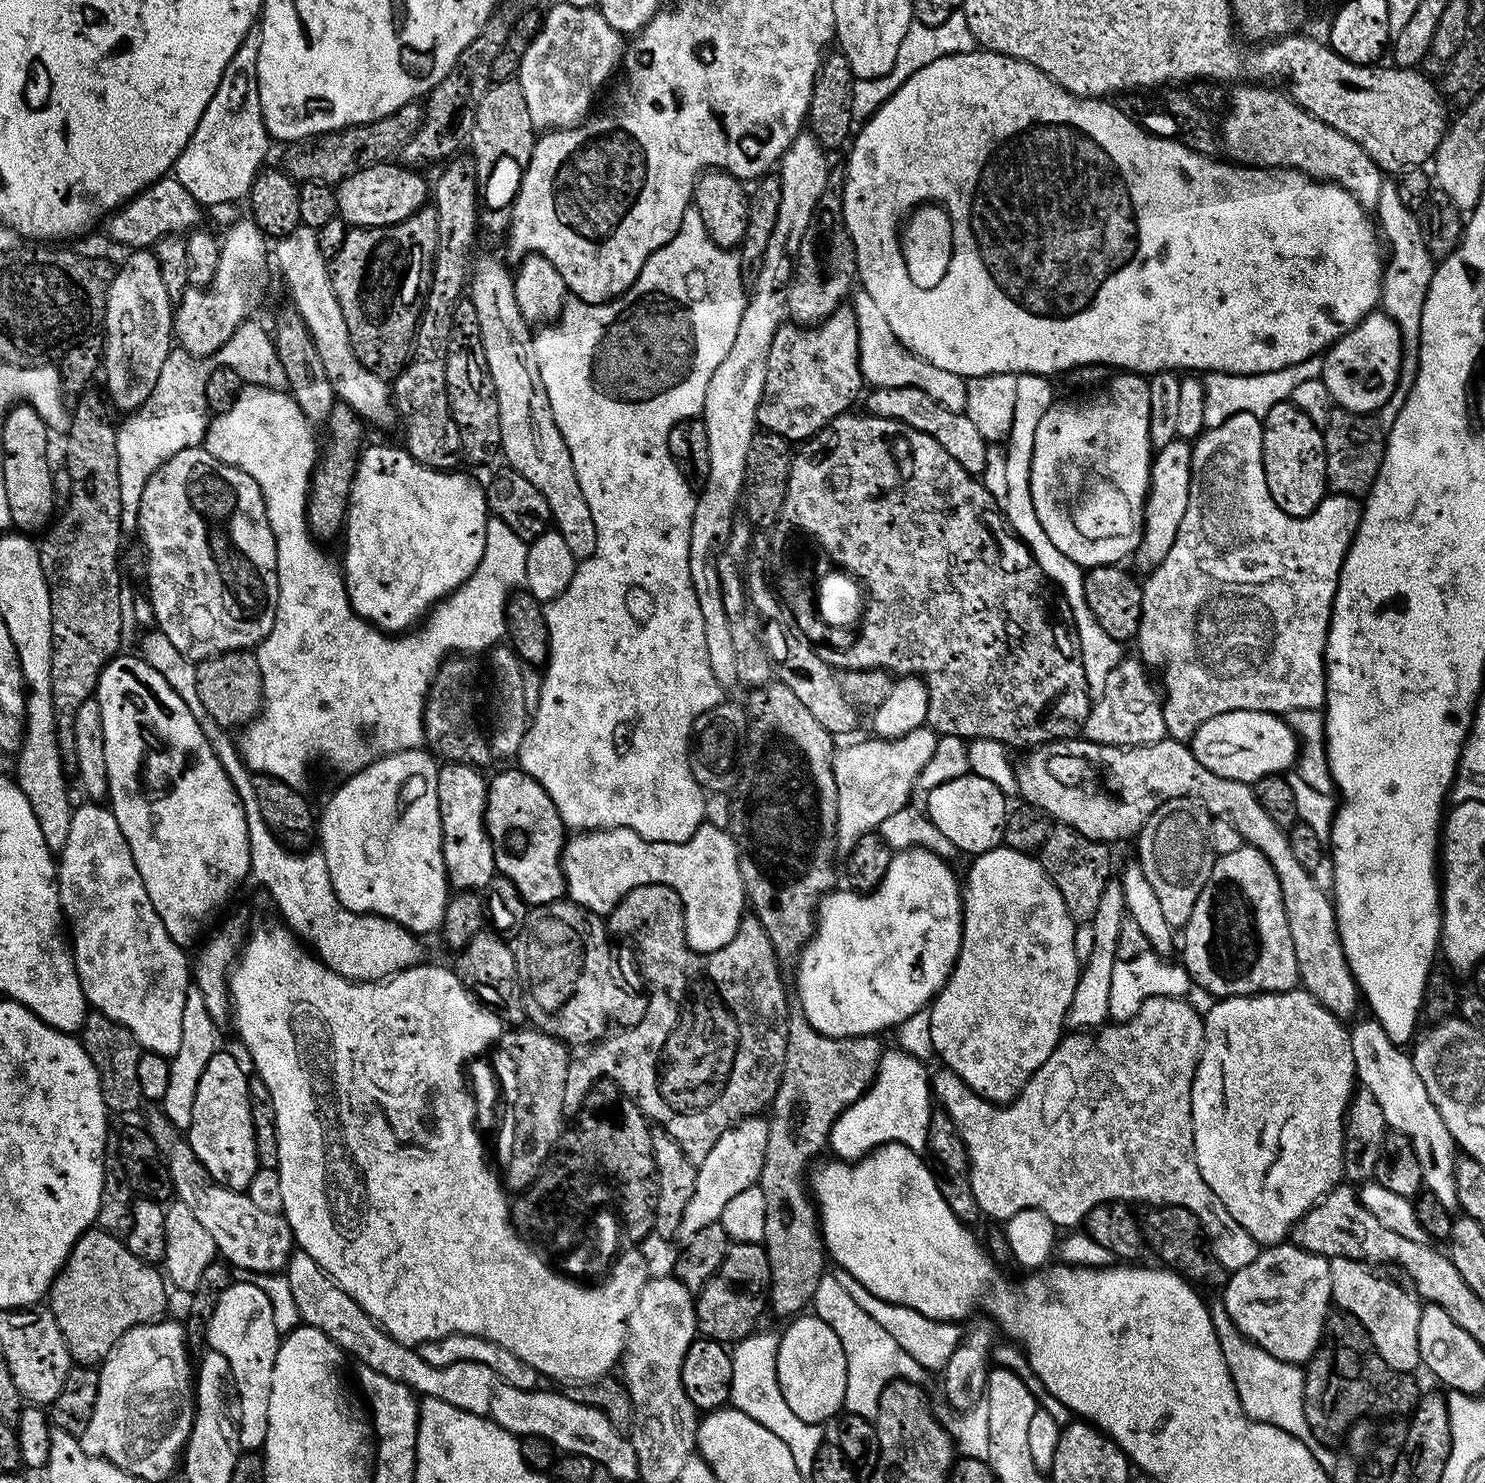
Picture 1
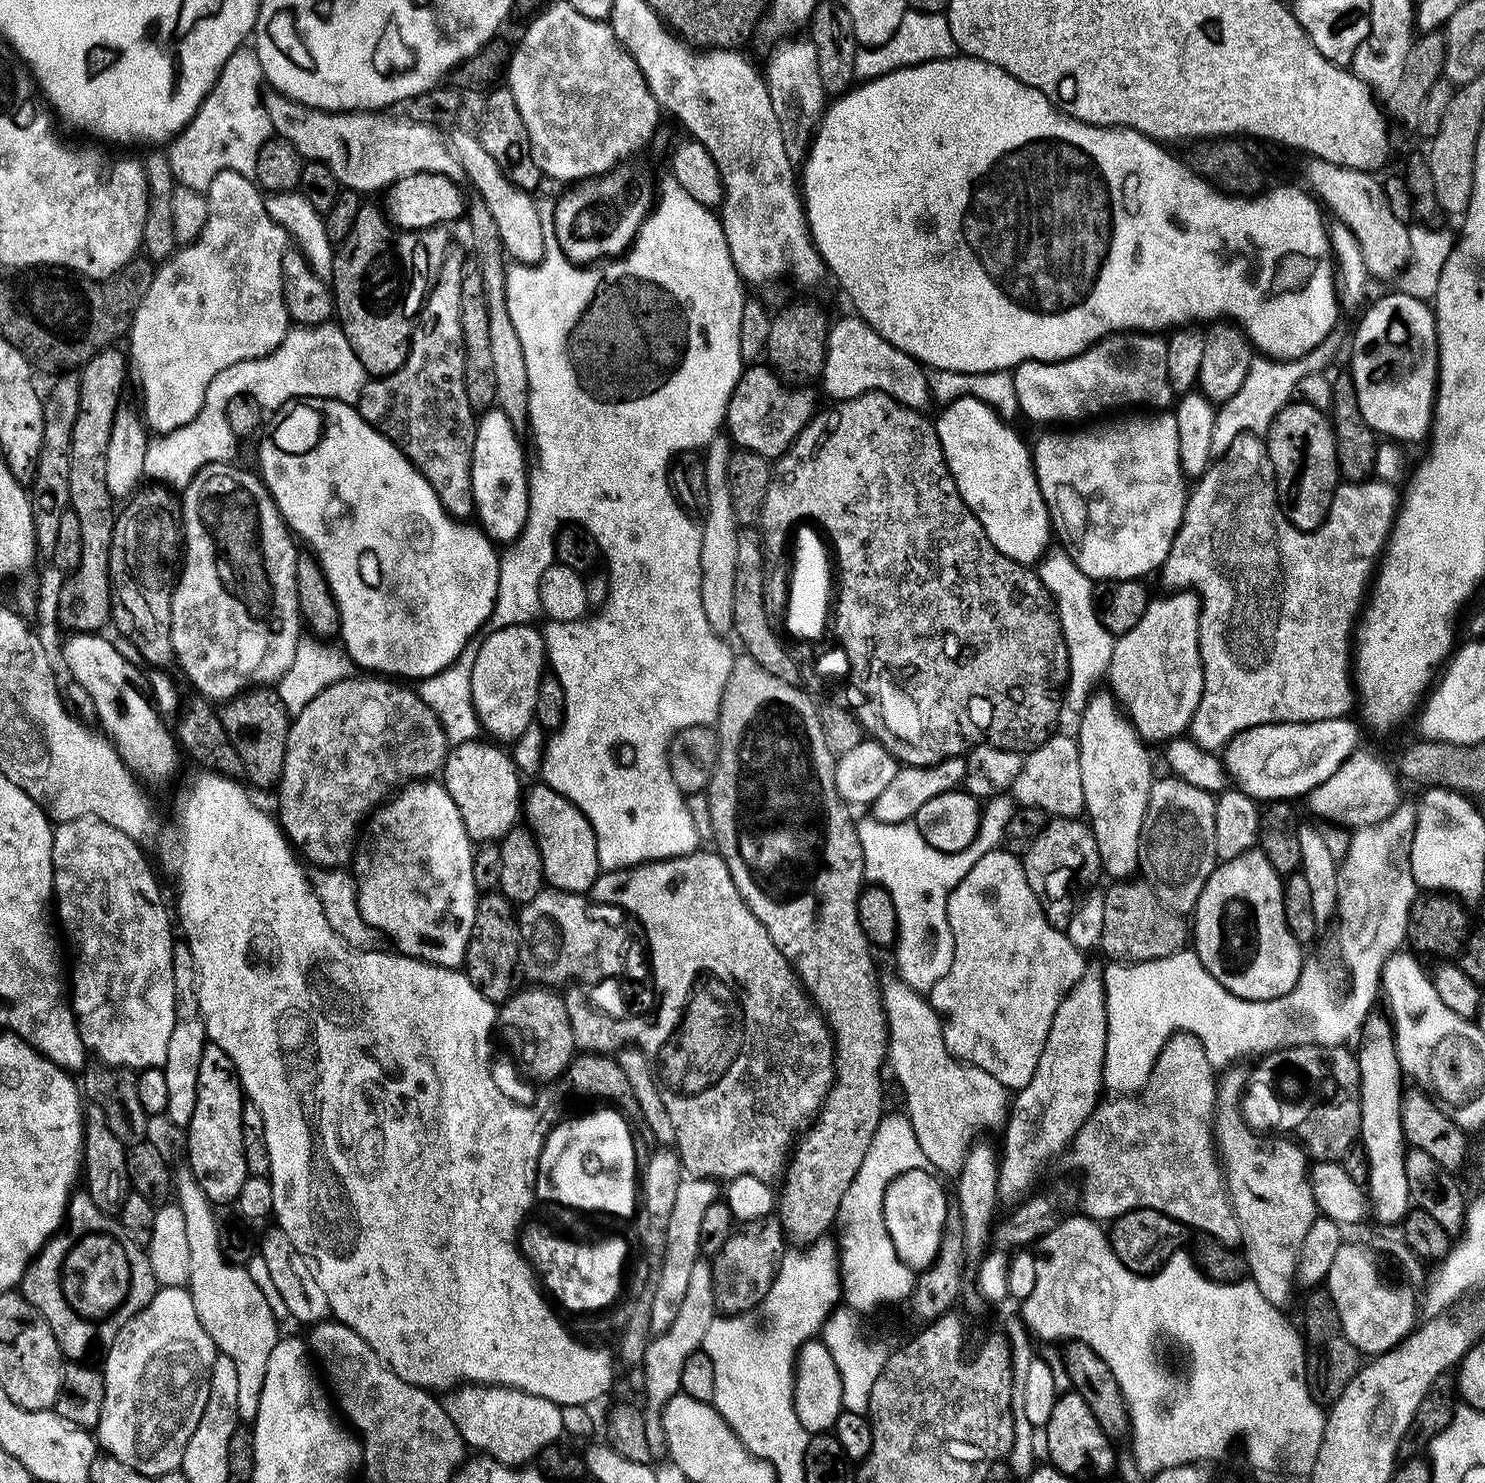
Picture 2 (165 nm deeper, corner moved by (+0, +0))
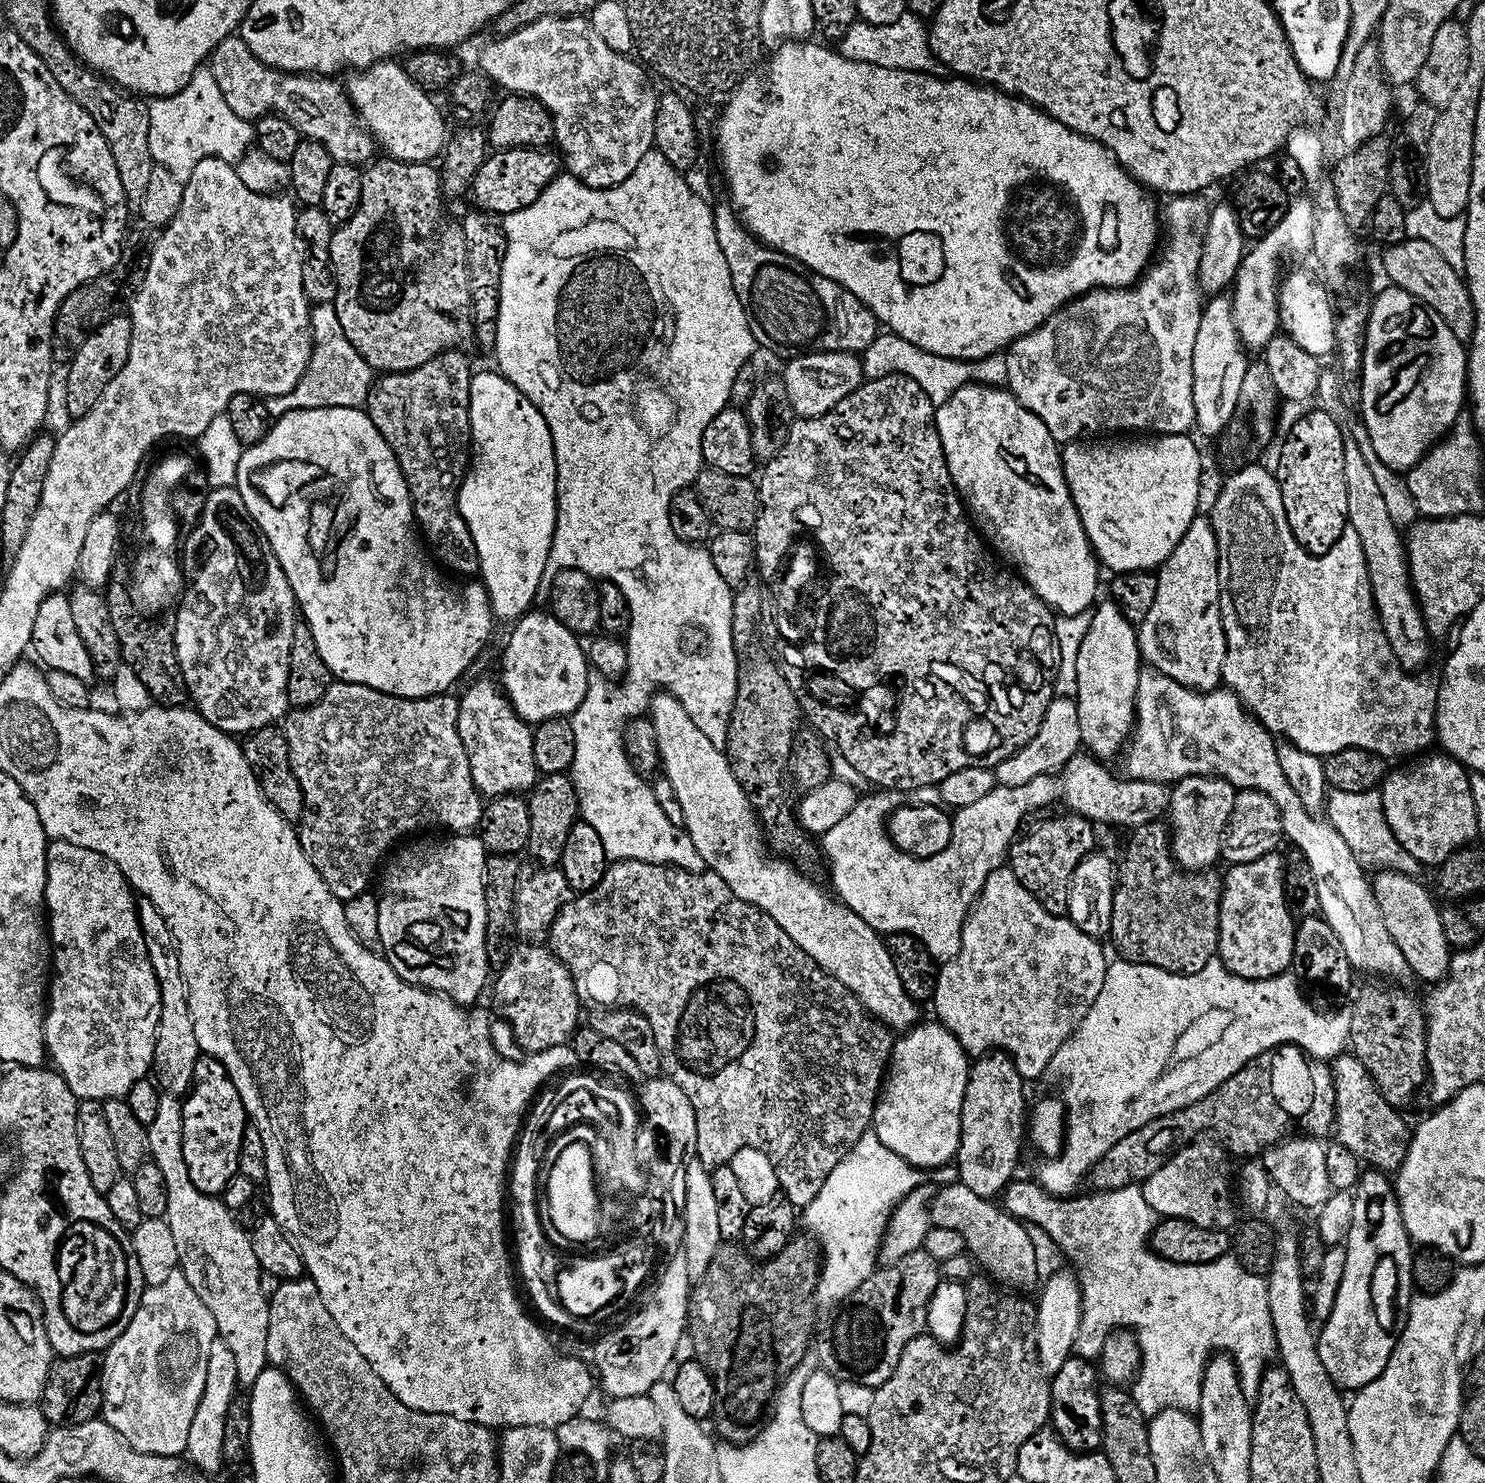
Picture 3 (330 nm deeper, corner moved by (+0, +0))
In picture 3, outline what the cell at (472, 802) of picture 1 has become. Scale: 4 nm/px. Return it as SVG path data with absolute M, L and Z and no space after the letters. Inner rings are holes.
M476 680L464 693L459 693L458 738L462 738L462 746L468 751L470 774L481 797L524 794L538 779L532 728L512 708L503 687L492 680Z

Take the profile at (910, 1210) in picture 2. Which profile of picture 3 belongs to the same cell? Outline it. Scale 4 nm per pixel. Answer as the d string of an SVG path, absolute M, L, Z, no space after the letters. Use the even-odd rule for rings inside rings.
M953 1182L930 1200L930 1220L935 1227L958 1230L968 1255L979 1267L981 1264L985 1268L981 1269L995 1283L1020 1294L1037 1291L1042 1279L1038 1274L1037 1259L1034 1258L1034 1247L1025 1228L1026 1224L1005 1211L999 1203L989 1197L974 1194L970 1186Z

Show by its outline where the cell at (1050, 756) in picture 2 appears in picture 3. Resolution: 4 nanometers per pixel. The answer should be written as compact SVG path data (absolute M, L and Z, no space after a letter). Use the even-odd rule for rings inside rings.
M1079 752L1071 756L1060 774L1060 790L1069 811L1087 818L1093 824L1110 824L1131 830L1161 819L1168 810L1171 787L1149 780L1118 780L1094 756Z

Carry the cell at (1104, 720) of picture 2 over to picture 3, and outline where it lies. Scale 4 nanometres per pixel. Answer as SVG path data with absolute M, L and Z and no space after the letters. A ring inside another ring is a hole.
M1104 598L1091 609L1089 629L1078 649L1077 658L1077 690L1074 697L1078 710L1078 730L1083 747L1092 756L1121 755L1122 749L1127 745L1132 729L1136 723L1136 691L1138 690L1138 674L1142 667L1142 657L1138 646L1137 625L1131 624L1118 610L1118 606L1111 598Z

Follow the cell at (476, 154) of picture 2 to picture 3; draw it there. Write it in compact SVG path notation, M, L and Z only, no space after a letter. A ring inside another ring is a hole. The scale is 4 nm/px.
M395 59L378 60L349 76L352 77L348 84L346 80L346 95L353 109L391 159L423 164L435 161L444 152L444 116L429 92L406 74L403 63Z

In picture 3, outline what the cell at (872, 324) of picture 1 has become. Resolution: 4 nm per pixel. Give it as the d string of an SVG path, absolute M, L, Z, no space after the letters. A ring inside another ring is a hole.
M811 352L805 356L794 356L782 373L788 401L797 417L821 416L826 414L842 398L849 396L864 383L864 366L855 352Z

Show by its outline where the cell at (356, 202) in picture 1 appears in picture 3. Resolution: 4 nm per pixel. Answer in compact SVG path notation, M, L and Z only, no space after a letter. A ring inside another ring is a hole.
M502 148L493 151L478 170L472 182L470 196L476 199L477 209L503 218L511 212L535 204L548 183L561 175L561 172L561 157L548 148Z

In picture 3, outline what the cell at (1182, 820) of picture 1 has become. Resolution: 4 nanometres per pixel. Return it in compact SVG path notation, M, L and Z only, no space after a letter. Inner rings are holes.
M1187 776L1175 781L1171 785L1172 796L1166 813L1167 823L1170 825L1170 843L1172 856L1181 869L1199 872L1213 867L1212 863L1220 860L1220 843L1226 830L1226 822L1230 818L1230 810L1234 810L1234 798L1237 788L1217 776Z

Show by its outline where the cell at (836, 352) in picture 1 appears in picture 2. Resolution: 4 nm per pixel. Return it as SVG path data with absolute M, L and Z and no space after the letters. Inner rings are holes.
M753 363L741 371L728 408L724 411L723 422L729 441L737 449L765 458L779 458L788 451L818 411L816 396L808 389L811 387L796 386L793 392L788 388L791 387L763 363Z

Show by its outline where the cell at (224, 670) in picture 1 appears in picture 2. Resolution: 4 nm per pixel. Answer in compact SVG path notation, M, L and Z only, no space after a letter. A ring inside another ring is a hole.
M253 686L227 701L219 709L219 713L234 750L238 750L238 758L242 758L247 783L253 789L275 789L279 785L282 766L286 762L286 738L290 723L290 715L279 691L272 686Z

